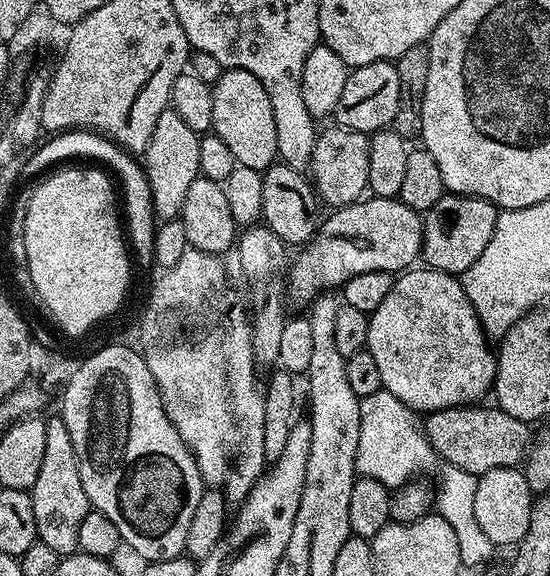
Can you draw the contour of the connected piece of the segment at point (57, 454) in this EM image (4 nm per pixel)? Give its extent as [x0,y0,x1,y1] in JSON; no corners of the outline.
[32,416,90,555]

